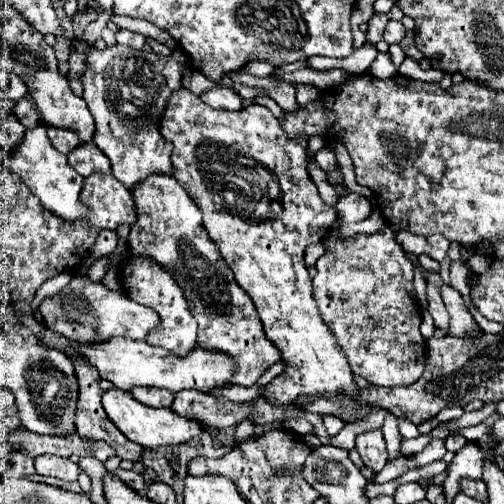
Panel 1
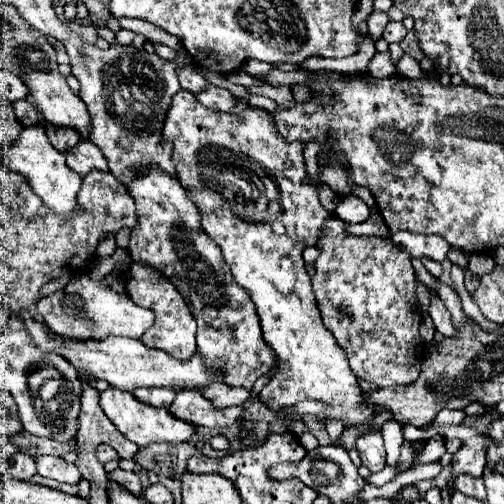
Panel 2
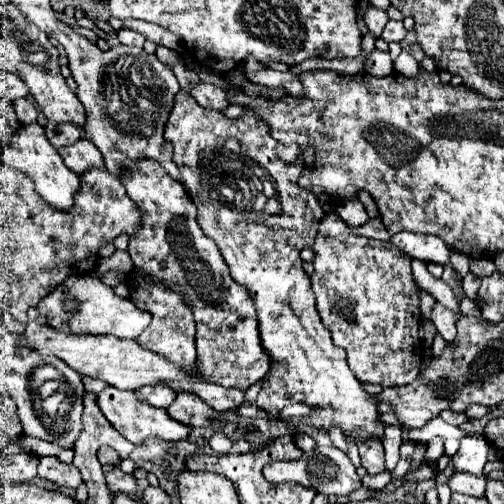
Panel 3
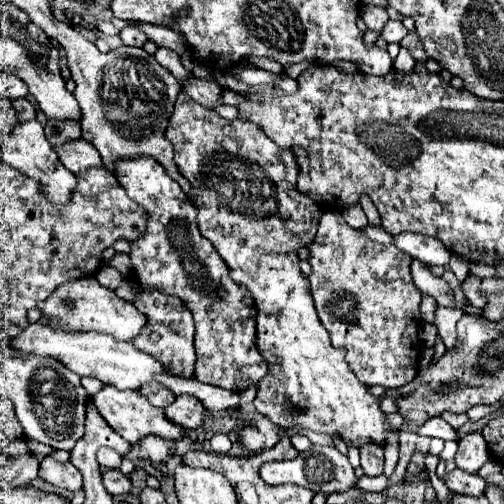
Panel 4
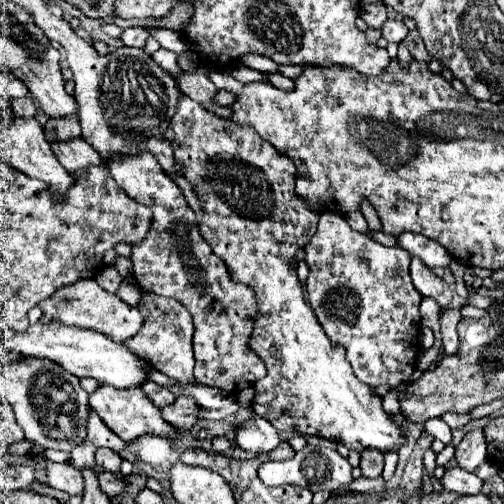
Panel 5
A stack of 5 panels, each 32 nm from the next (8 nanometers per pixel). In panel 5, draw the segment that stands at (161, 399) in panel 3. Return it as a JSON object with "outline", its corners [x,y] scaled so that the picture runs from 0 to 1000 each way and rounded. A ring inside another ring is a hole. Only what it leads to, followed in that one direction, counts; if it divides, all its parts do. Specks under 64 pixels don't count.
{"outline":[[[294,754],[294,762],[282,762],[282,774],[302,794],[302,802],[313,810],[325,810],[325,806],[341,802],[341,794],[349,794],[349,786],[333,770],[325,770],[310,758],[298,758],[298,754]]]}

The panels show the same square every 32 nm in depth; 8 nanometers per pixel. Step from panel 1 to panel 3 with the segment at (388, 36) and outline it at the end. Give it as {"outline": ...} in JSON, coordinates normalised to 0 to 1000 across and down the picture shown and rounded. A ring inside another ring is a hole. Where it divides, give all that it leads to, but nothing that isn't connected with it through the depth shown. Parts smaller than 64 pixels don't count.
{"outline":[[[774,40],[758,63],[758,75],[766,83],[794,83],[798,75],[806,71],[806,56],[798,44],[786,44],[786,40]]]}

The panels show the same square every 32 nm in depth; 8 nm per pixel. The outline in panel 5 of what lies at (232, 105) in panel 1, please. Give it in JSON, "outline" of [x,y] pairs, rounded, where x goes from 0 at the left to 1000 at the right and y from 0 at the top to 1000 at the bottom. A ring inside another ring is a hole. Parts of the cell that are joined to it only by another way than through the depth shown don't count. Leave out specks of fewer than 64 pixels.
{"outline":[[[365,143],[357,155],[349,155],[357,183],[377,190],[381,198],[405,206],[405,210],[421,210],[425,206],[425,190],[433,183],[433,175],[413,159],[413,151],[397,147],[397,143]]]}

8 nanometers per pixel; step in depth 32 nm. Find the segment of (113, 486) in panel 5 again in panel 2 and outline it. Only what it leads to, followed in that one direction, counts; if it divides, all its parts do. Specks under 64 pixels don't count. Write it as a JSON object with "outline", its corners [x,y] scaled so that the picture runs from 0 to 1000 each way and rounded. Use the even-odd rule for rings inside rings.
{"outline":[[[230,929],[226,937],[214,940],[214,948],[226,952],[226,956],[234,956],[250,972],[258,972],[262,980],[278,980],[282,976],[282,956],[278,956],[278,944],[270,937],[250,937],[242,929]]]}

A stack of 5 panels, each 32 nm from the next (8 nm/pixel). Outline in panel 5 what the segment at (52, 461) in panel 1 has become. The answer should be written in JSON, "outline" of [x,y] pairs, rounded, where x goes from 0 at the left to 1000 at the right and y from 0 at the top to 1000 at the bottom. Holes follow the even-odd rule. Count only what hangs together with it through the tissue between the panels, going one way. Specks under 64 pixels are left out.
{"outline":[[[91,913],[91,944],[95,944],[95,960],[103,968],[127,972],[135,980],[159,980],[167,968],[159,933],[151,933],[139,917],[111,921],[103,913]]]}

